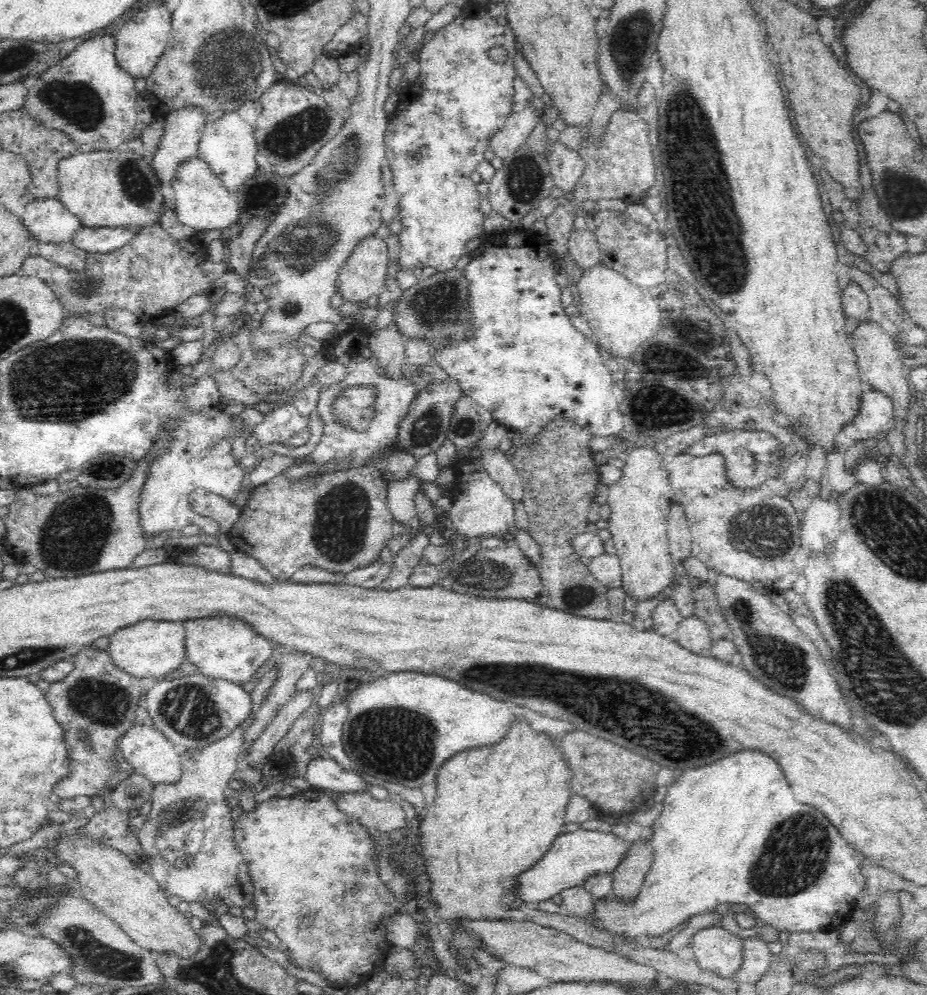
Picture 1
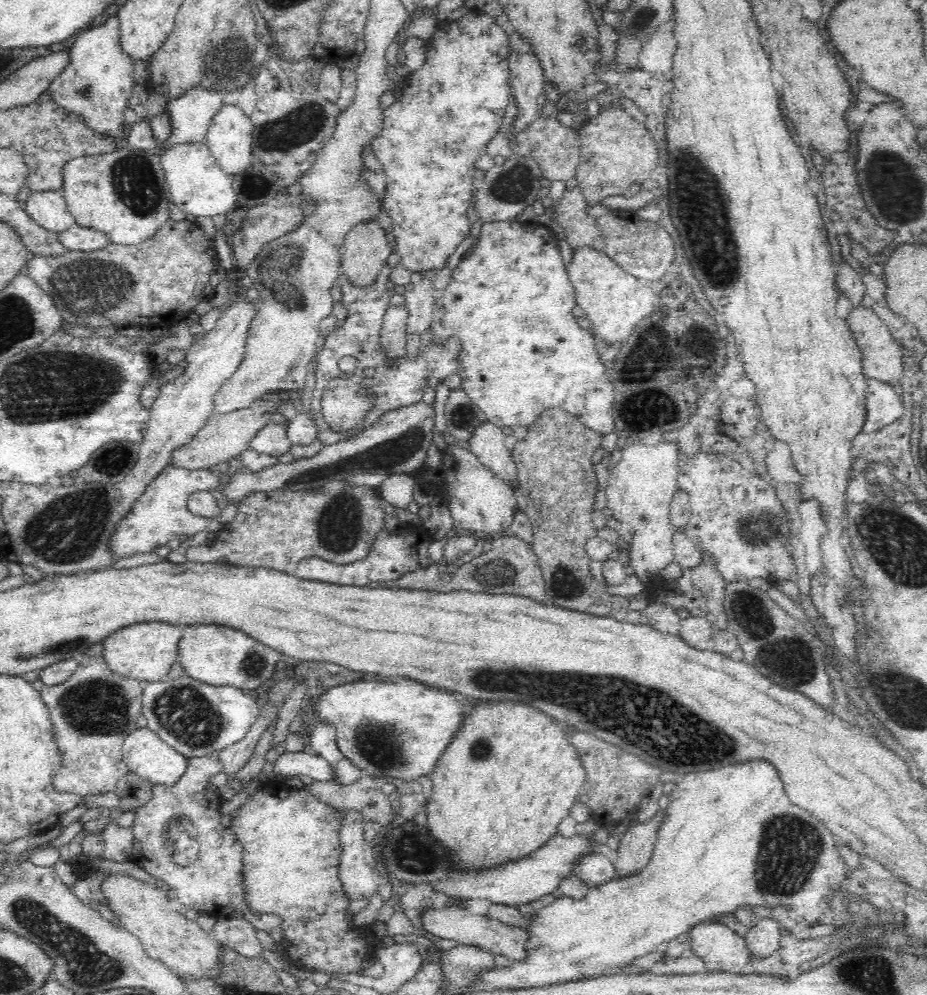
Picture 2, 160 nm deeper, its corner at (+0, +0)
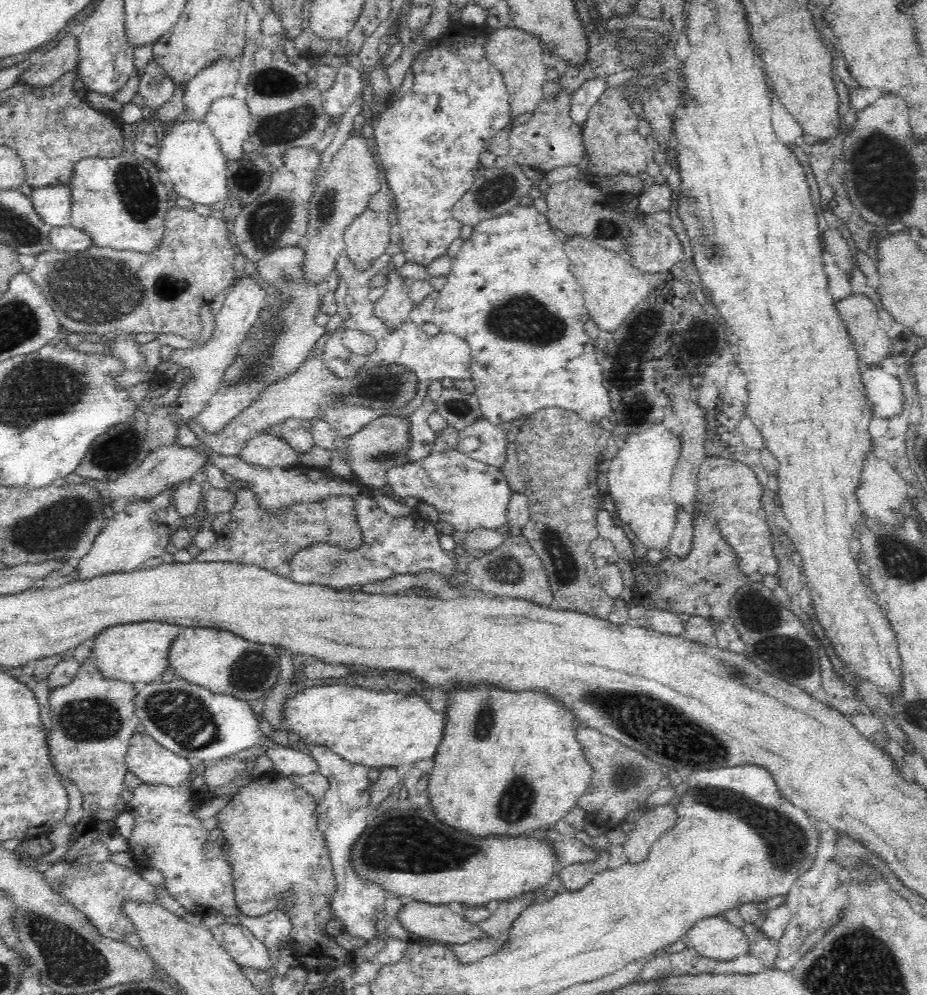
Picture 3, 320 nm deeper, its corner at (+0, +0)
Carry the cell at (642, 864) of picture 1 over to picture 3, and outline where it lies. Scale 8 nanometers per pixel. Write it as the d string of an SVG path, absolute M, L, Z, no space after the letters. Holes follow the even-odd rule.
M668 804L651 807L651 812L641 816L634 823L632 830L626 834L627 839L623 845L626 862L629 864L642 862L656 840L673 827L676 820L675 806Z

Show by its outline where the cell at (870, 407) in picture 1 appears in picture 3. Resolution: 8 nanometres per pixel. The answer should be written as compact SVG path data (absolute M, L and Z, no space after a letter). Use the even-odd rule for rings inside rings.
M882 368L862 370L869 403L876 418L894 418L904 408L905 396L899 380Z

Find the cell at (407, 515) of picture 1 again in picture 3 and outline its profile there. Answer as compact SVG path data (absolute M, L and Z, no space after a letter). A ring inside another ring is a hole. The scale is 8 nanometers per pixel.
M451 426L448 427L446 433L438 435L432 452L425 459L410 462L406 466L390 467L385 476L387 492L394 494L401 501L406 496L412 496L412 498L418 498L420 501L432 505L440 514L440 519L448 521L454 526L454 531L470 532L476 528L495 530L504 526L508 523L507 508L513 492L506 477L499 468L474 460L460 452L457 441L458 431L454 431Z

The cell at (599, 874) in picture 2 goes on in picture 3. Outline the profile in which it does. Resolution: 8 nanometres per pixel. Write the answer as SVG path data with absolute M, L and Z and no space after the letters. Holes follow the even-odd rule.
M555 829L535 831L532 836L553 842L553 846L557 850L558 866L561 869L571 864L588 864L588 862L594 864L598 860L598 850L592 850L575 838L565 838Z

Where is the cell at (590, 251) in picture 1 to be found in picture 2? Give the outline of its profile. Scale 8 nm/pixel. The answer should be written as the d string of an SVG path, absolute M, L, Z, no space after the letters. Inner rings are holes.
M578 186L565 190L555 206L556 224L560 226L563 236L573 249L590 247L598 252L605 250L605 240L594 218L586 213L588 204Z

